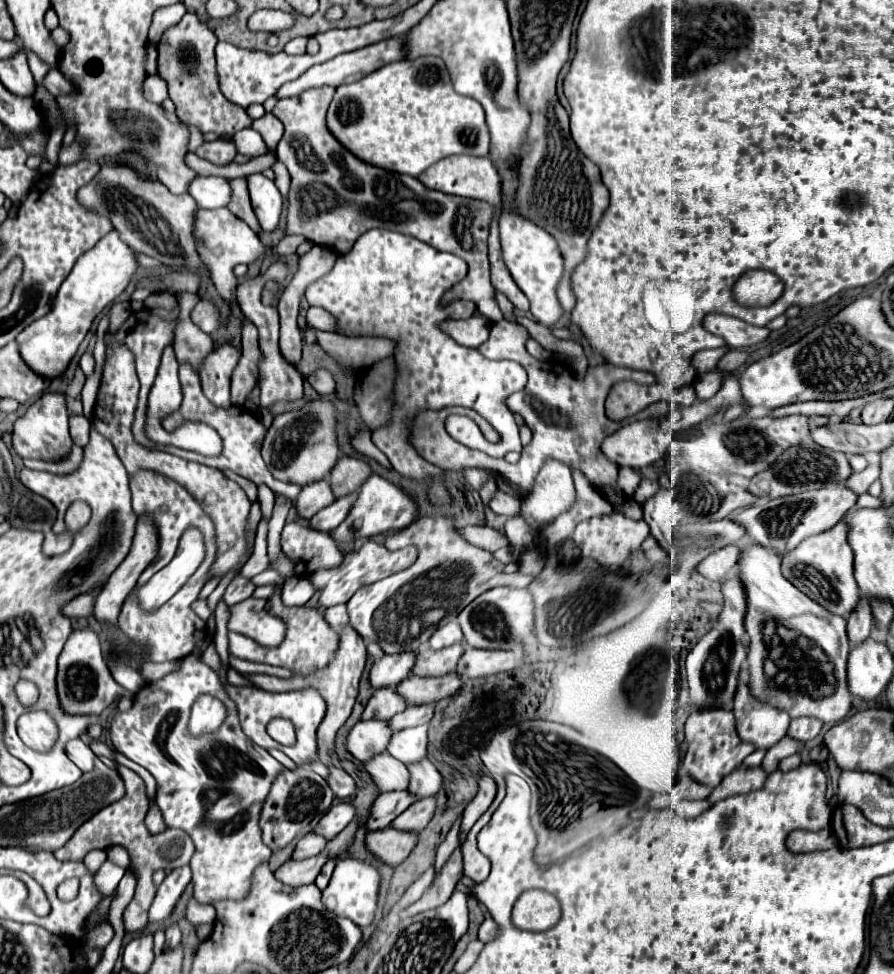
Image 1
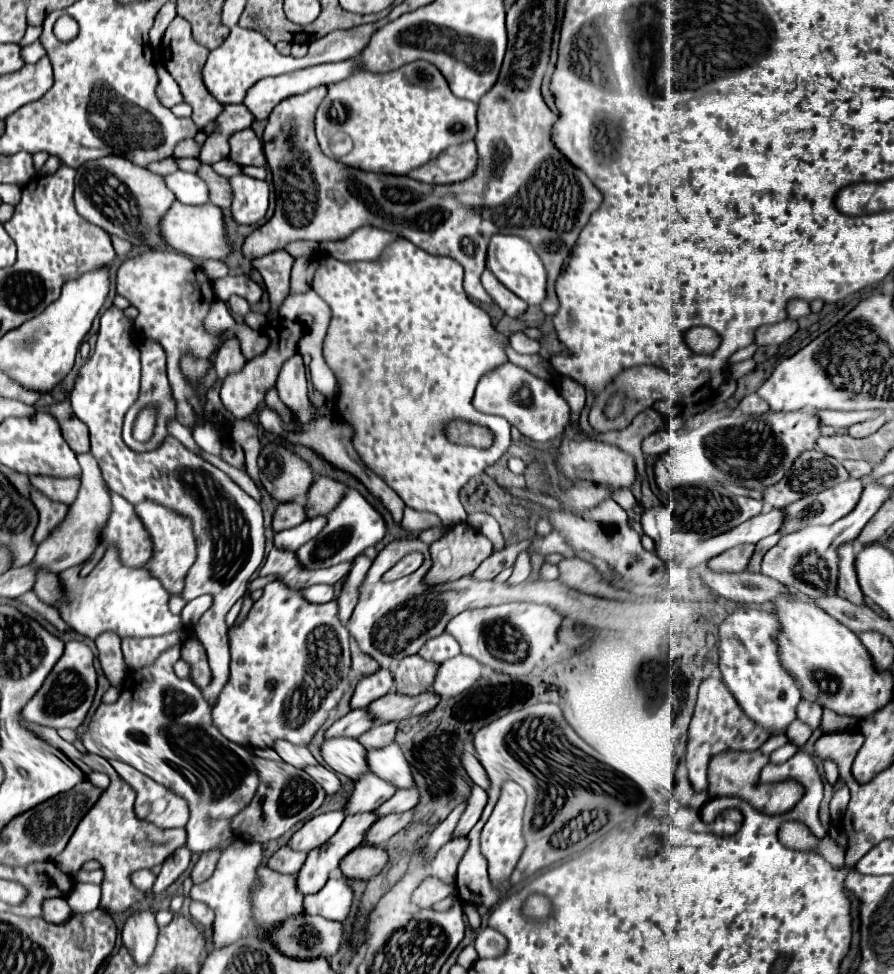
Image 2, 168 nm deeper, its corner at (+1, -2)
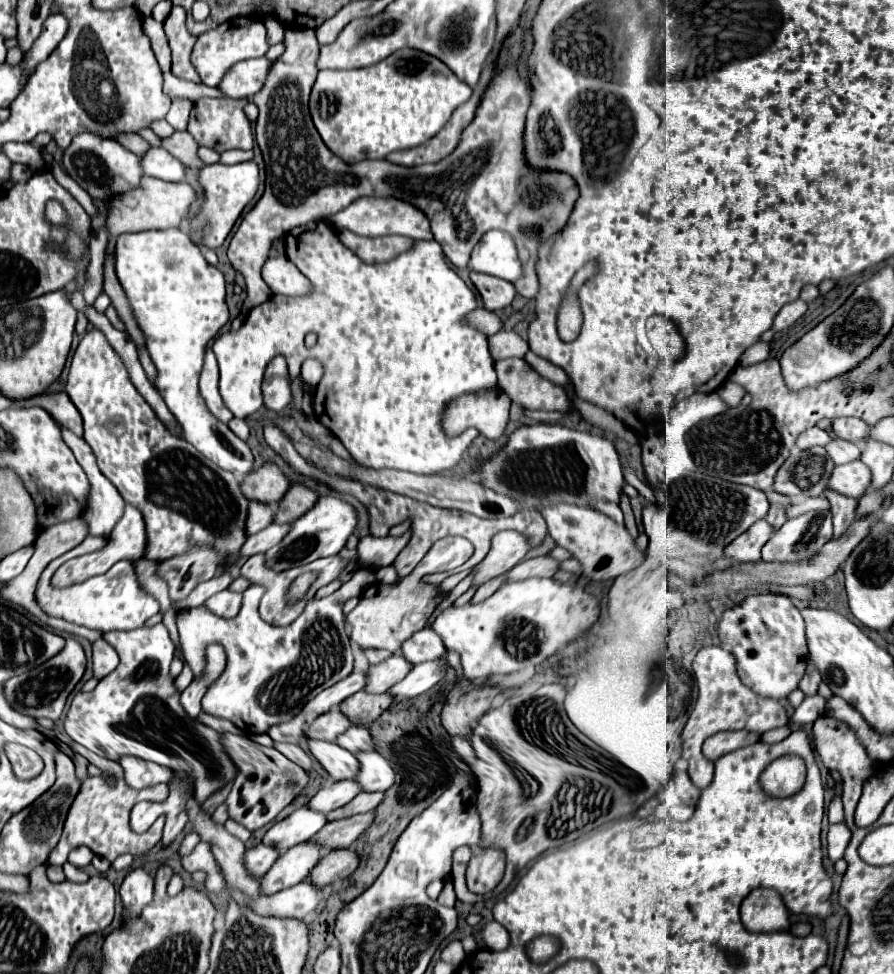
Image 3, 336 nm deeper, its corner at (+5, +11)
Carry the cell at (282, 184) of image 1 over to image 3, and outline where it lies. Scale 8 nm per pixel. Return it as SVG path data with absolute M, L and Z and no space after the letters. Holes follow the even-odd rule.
M198 99L190 111L188 131L196 139L198 145L210 147L218 153L226 149L252 149L254 137L250 129L250 121L244 115L244 105L248 99Z

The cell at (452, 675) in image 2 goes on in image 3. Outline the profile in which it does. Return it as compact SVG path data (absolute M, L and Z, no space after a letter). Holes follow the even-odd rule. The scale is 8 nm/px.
M440 659L414 665L410 673L400 683L396 683L388 693L394 699L412 699L420 693L426 693L438 687L446 679L446 671L448 671L448 663Z

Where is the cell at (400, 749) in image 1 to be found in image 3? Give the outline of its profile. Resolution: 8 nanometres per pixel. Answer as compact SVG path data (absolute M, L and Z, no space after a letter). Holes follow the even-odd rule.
M376 751L360 753L356 755L360 759L360 771L354 777L354 781L360 785L362 791L386 791L394 783L394 771L392 765Z

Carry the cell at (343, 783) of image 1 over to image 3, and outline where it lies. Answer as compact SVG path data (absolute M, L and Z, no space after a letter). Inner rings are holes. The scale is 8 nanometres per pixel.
M274 743L274 747L282 753L282 755L286 755L292 763L296 763L296 765L300 765L304 771L308 771L308 769L312 769L312 759L310 759L310 755L300 747L300 745L288 745L288 743Z

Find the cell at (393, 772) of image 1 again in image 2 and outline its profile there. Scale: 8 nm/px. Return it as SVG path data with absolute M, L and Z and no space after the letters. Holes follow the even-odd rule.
M366 772L356 780L354 792L346 804L348 814L358 814L358 812L370 812L376 810L382 802L386 802L392 794L396 792L396 786L382 780L374 772Z

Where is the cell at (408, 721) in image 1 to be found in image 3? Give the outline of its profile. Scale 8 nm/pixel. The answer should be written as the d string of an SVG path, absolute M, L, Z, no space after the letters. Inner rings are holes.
M350 727L348 731L344 731L342 735L338 735L336 743L350 751L352 755L360 753L360 751L372 751L372 739L368 737L368 727Z

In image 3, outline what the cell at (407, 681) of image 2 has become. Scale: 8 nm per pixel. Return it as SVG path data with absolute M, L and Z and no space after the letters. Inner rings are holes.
M392 655L390 659L368 667L364 689L368 693L384 693L392 685L396 685L400 679L404 679L404 675L410 669L412 669L412 665L402 655Z

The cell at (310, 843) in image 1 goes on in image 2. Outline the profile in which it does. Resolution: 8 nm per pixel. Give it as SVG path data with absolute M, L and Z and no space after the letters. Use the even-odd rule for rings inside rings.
M284 846L278 852L274 852L274 856L268 860L268 866L280 874L296 874L304 866L306 856L308 852L300 852L300 850L292 850L290 846Z

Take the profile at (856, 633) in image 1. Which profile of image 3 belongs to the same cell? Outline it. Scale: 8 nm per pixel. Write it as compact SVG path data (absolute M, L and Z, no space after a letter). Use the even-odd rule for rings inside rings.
M826 487L824 495L826 495L826 499L828 499L830 505L832 505L834 537L836 537L836 535L842 535L842 533L848 529L848 525L856 519L856 505L858 505L858 499L840 495L840 493L832 491L830 487Z

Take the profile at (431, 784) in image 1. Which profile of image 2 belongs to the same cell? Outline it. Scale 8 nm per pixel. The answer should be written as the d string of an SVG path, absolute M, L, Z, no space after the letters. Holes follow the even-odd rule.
M414 784L410 788L404 788L404 790L398 790L390 800L386 800L376 812L380 816L386 816L386 814L392 814L392 812L406 812L406 810L412 810L416 804L420 802L420 788Z

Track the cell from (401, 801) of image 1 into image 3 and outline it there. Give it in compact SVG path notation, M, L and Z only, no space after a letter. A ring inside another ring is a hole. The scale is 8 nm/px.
M302 843L300 847L284 851L268 869L268 873L260 879L260 893L272 895L304 881L318 861L320 849L312 843Z

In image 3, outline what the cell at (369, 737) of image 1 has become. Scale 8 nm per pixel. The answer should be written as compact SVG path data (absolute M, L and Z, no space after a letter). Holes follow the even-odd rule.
M308 741L308 749L314 755L314 759L326 769L326 773L332 777L332 781L344 781L356 777L356 771L360 769L358 759L338 747L330 741Z

